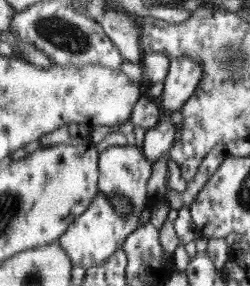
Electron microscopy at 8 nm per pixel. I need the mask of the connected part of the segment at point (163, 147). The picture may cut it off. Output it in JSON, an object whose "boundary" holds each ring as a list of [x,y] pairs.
{"boundary":[[[166,115],[159,119],[158,124],[145,132],[143,150],[148,160],[155,163],[158,158],[169,154],[176,140],[176,125]]]}

